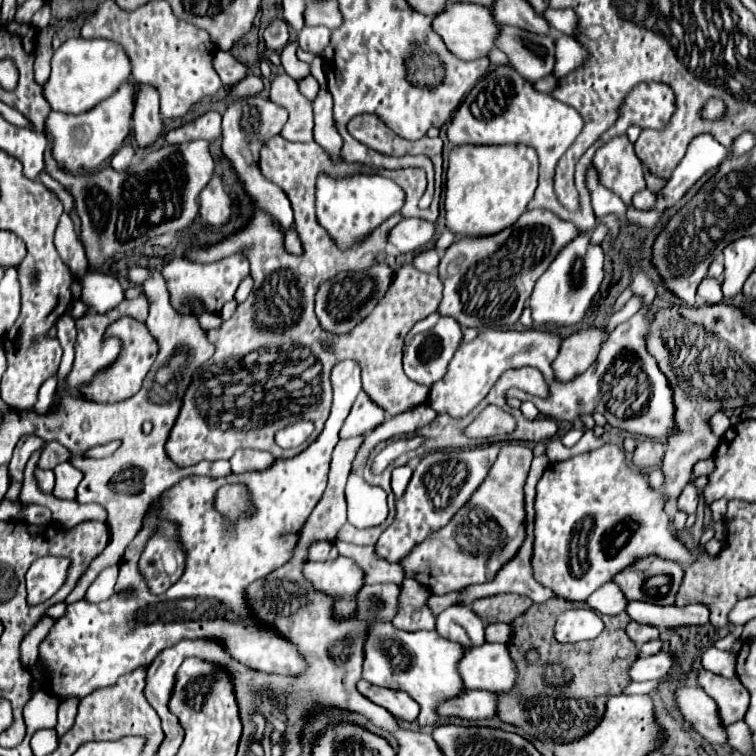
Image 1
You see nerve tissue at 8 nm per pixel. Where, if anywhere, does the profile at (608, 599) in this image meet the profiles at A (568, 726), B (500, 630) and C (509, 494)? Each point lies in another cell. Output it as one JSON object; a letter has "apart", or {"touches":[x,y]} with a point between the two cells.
{"A":{"touches":[612,614]},"B":"apart","C":"apart"}

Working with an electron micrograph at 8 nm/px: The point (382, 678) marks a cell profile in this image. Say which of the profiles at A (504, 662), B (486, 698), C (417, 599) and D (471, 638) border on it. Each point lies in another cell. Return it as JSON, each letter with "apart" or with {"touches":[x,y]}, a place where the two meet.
{"A":{"touches":[459,670]},"B":{"touches":[447,700]},"C":{"touches":[411,631]},"D":{"touches":[450,640]}}

